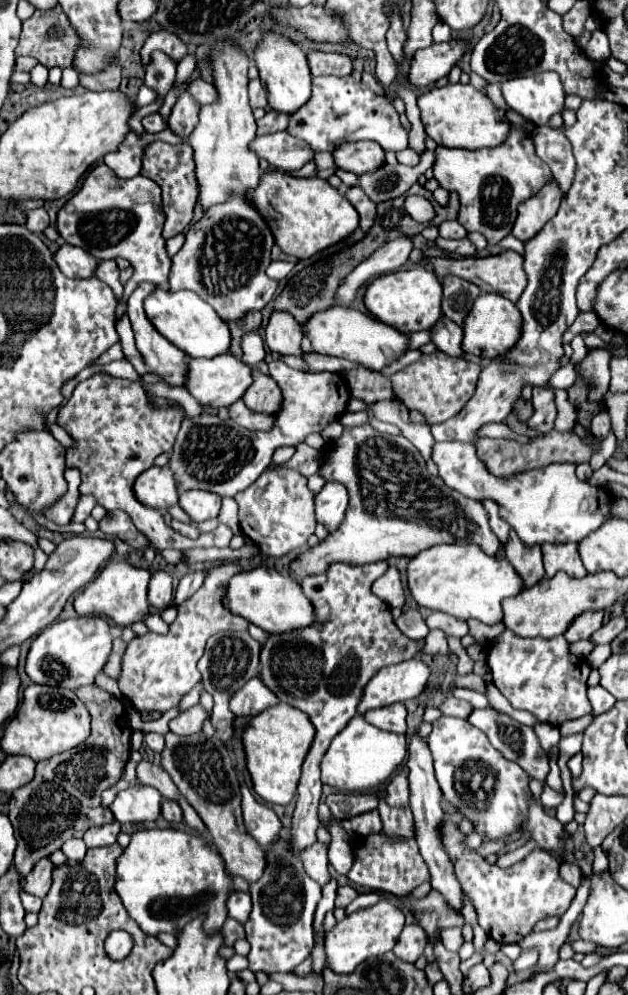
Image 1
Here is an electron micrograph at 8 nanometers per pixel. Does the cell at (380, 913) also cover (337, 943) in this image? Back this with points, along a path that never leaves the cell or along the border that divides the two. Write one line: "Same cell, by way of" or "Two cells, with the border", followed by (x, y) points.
Same cell, by way of (357, 924)

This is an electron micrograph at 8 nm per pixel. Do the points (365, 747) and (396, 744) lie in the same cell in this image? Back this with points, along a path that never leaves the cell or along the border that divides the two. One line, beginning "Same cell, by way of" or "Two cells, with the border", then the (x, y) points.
Same cell, by way of (381, 745)

